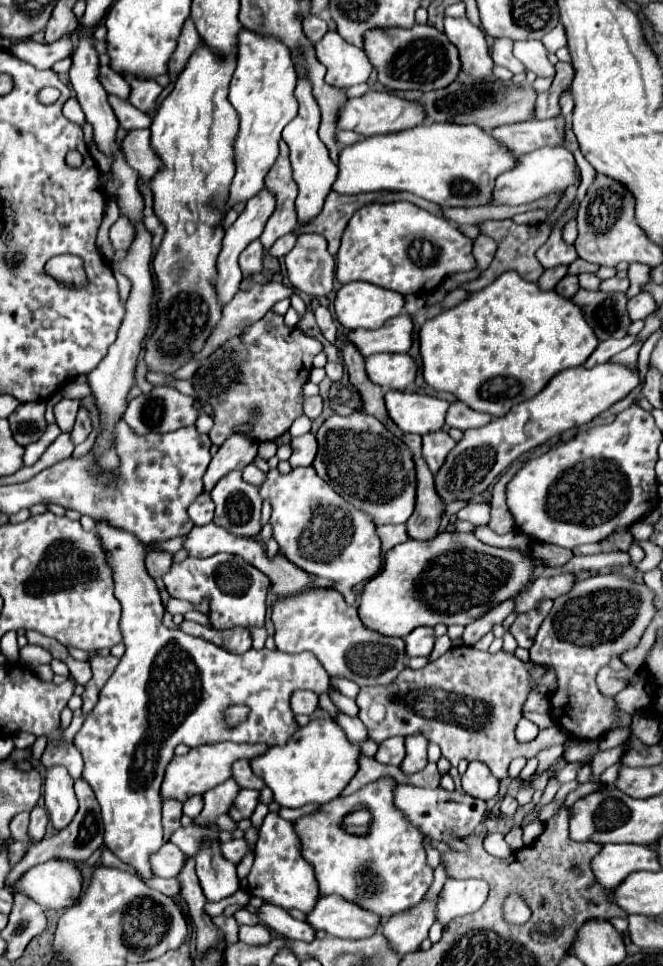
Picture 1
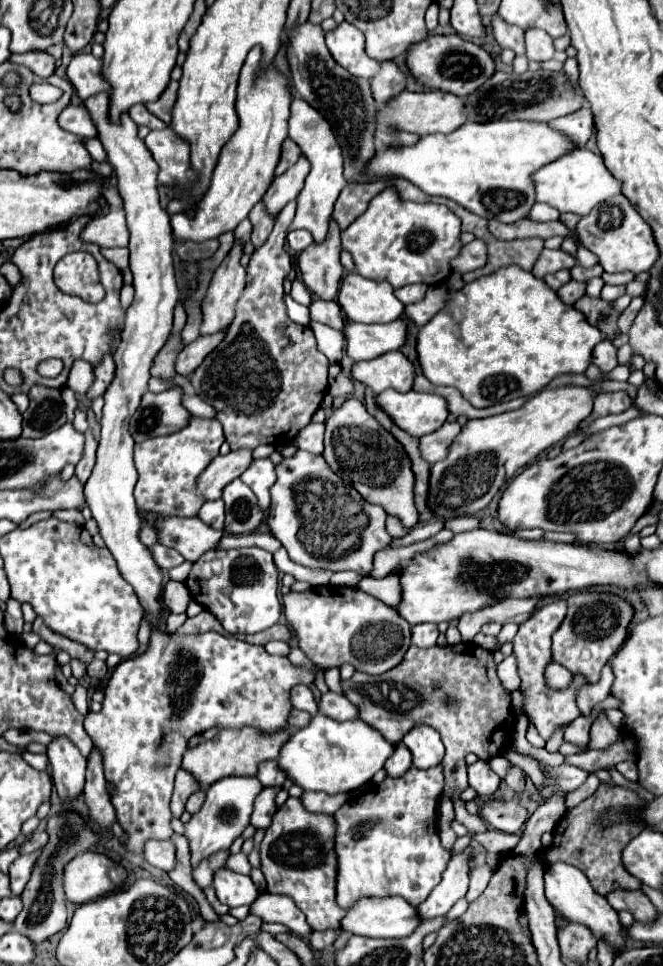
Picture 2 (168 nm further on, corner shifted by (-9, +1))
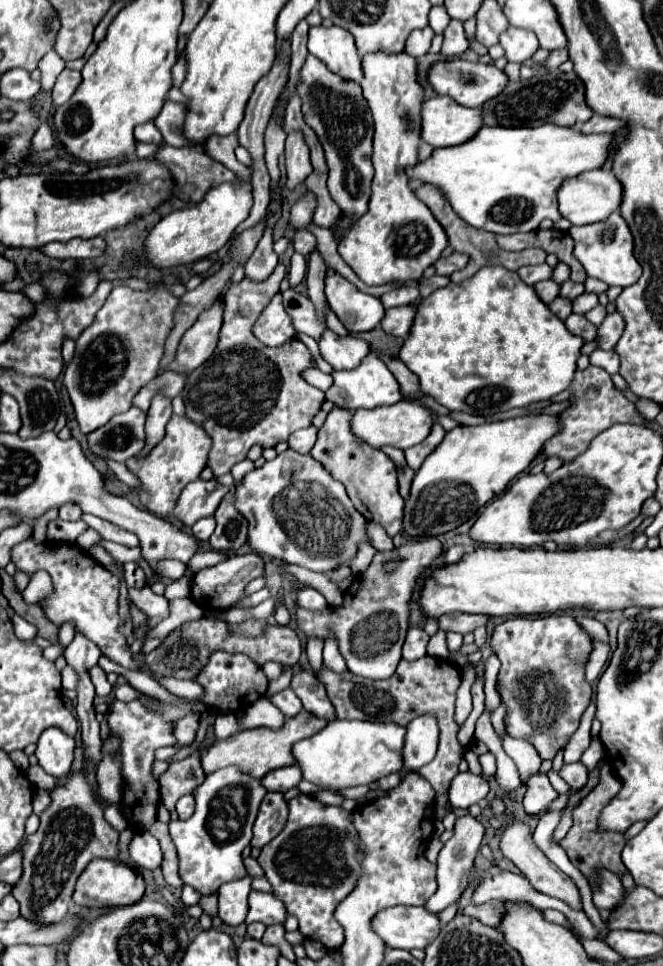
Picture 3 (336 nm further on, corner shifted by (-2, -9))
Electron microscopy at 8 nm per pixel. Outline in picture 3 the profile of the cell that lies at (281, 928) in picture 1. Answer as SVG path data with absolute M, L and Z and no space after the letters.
M250 891L250 911L246 923L260 921L264 925L274 925L284 923L284 919L286 919L286 907L280 899L276 899L272 893Z

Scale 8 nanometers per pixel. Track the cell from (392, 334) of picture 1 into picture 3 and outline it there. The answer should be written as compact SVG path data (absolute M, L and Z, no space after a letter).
M326 329L320 337L320 355L334 369L354 369L368 355L368 343L358 337L338 337L334 331Z

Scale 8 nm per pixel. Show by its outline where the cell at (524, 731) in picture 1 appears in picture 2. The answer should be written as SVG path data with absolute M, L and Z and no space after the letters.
M553 597L553 601L545 603L539 611L533 613L531 619L527 619L525 623L519 625L519 631L513 639L513 653L517 657L519 675L521 675L521 689L525 689L523 711L533 719L533 723L535 723L535 727L543 739L549 739L555 727L565 727L567 723L571 723L573 719L577 719L581 715L577 709L577 703L575 703L575 691L579 685L585 685L583 677L575 675L573 683L563 691L547 689L545 677L543 677L543 669L551 661L551 633L561 625L565 611L567 611L565 599Z

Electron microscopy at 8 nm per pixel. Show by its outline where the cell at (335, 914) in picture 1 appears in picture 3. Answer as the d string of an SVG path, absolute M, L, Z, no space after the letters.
M396 905L380 911L372 921L374 931L392 949L426 949L440 933L440 917L424 907Z

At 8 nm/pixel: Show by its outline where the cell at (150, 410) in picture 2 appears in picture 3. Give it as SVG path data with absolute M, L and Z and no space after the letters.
M130 407L126 413L114 415L106 425L88 433L88 449L100 459L124 463L144 447L144 423L146 413L138 407Z

